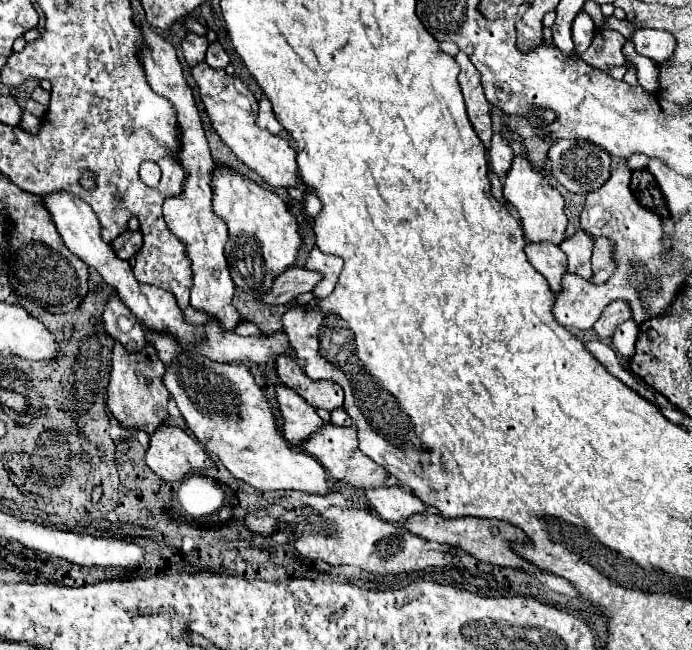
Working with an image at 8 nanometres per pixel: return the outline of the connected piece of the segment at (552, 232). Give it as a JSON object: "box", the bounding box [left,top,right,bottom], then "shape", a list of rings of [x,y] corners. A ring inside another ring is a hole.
{"box":[504,156,568,244],"shape":[[[514,156],[512,166],[504,178],[504,198],[518,210],[526,240],[532,242],[546,240],[552,244],[560,244],[564,240],[564,230],[568,226],[568,216],[564,214],[564,198],[554,186],[546,182],[546,178],[540,172],[534,170],[526,156]]]}

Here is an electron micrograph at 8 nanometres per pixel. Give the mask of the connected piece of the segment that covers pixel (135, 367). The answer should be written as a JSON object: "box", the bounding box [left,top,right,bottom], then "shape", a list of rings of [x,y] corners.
{"box":[108,342,170,434],"shape":[[[114,342],[114,356],[112,356],[112,372],[108,384],[108,408],[110,412],[128,428],[144,428],[152,434],[162,422],[168,418],[168,400],[170,394],[162,384],[164,368],[154,368],[150,356],[140,352],[126,352],[122,344]]]}

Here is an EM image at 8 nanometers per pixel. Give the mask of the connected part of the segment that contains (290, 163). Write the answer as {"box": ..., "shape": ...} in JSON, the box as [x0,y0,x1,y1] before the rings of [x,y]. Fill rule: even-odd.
{"box":[192,62,306,190],"shape":[[[200,62],[192,68],[192,78],[198,84],[200,90],[200,100],[204,104],[204,110],[210,118],[212,128],[216,134],[232,148],[236,158],[244,162],[248,168],[252,168],[258,176],[262,176],[270,186],[274,188],[288,188],[296,186],[304,190],[306,186],[302,180],[296,178],[296,156],[294,148],[288,140],[270,134],[268,130],[262,130],[256,126],[256,110],[258,110],[258,100],[254,92],[236,76],[228,76],[226,70],[214,70],[206,62]]]}

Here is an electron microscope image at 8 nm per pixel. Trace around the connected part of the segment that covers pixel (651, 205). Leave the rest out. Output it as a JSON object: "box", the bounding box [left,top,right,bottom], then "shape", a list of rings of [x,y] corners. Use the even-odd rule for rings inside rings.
{"box":[630,170,670,218],"shape":[[[636,170],[632,172],[630,190],[636,196],[636,200],[650,212],[656,212],[660,218],[668,218],[670,212],[666,208],[666,200],[654,180],[654,176],[648,170]]]}

